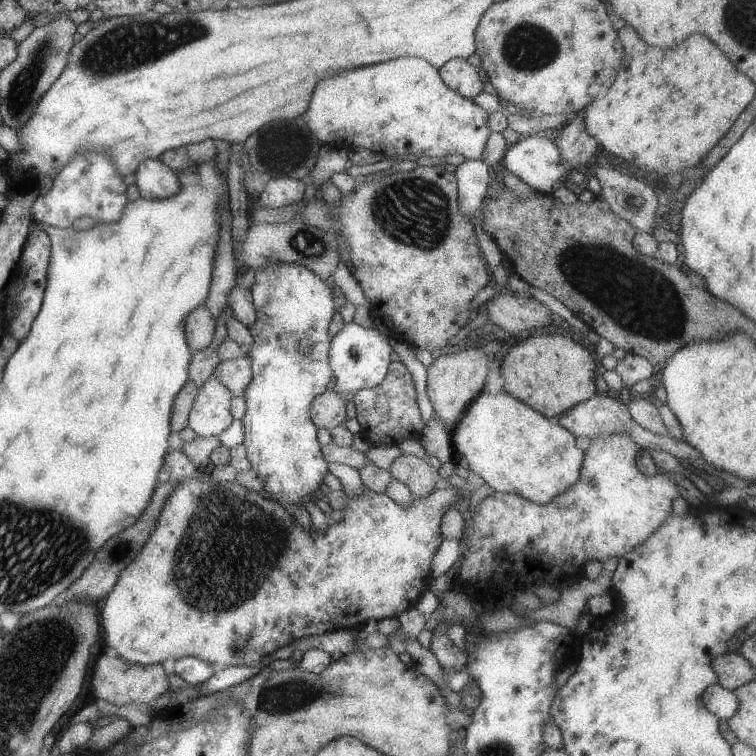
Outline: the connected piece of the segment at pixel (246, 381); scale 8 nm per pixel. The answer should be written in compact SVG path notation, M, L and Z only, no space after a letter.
M248 356L238 357L231 361L221 360L215 372L233 396L243 396L253 377L251 360Z

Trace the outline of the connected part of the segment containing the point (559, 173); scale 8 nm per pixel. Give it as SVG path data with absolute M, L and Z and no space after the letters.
M538 135L520 138L516 143L510 145L502 161L506 170L520 177L534 190L544 195L552 195L556 190L555 182L565 179L566 174L572 170L561 157L555 142Z

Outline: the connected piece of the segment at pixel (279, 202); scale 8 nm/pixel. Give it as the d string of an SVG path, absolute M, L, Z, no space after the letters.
M292 177L271 178L255 205L275 209L285 207L304 196L305 180Z

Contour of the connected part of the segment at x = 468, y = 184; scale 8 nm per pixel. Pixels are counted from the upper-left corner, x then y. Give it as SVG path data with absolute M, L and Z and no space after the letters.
M466 160L457 166L456 178L459 188L458 206L460 214L470 220L473 215L478 216L480 214L481 207L486 202L485 198L490 182L489 166L482 160Z

